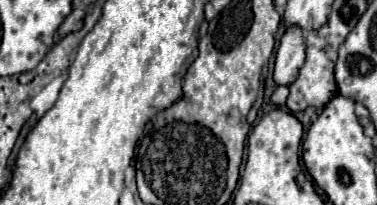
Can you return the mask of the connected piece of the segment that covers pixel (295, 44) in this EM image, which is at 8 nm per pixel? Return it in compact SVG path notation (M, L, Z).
M290 25L280 39L280 47L276 51L276 65L274 65L274 81L276 85L290 85L296 77L300 67L304 65L304 33L298 25Z

